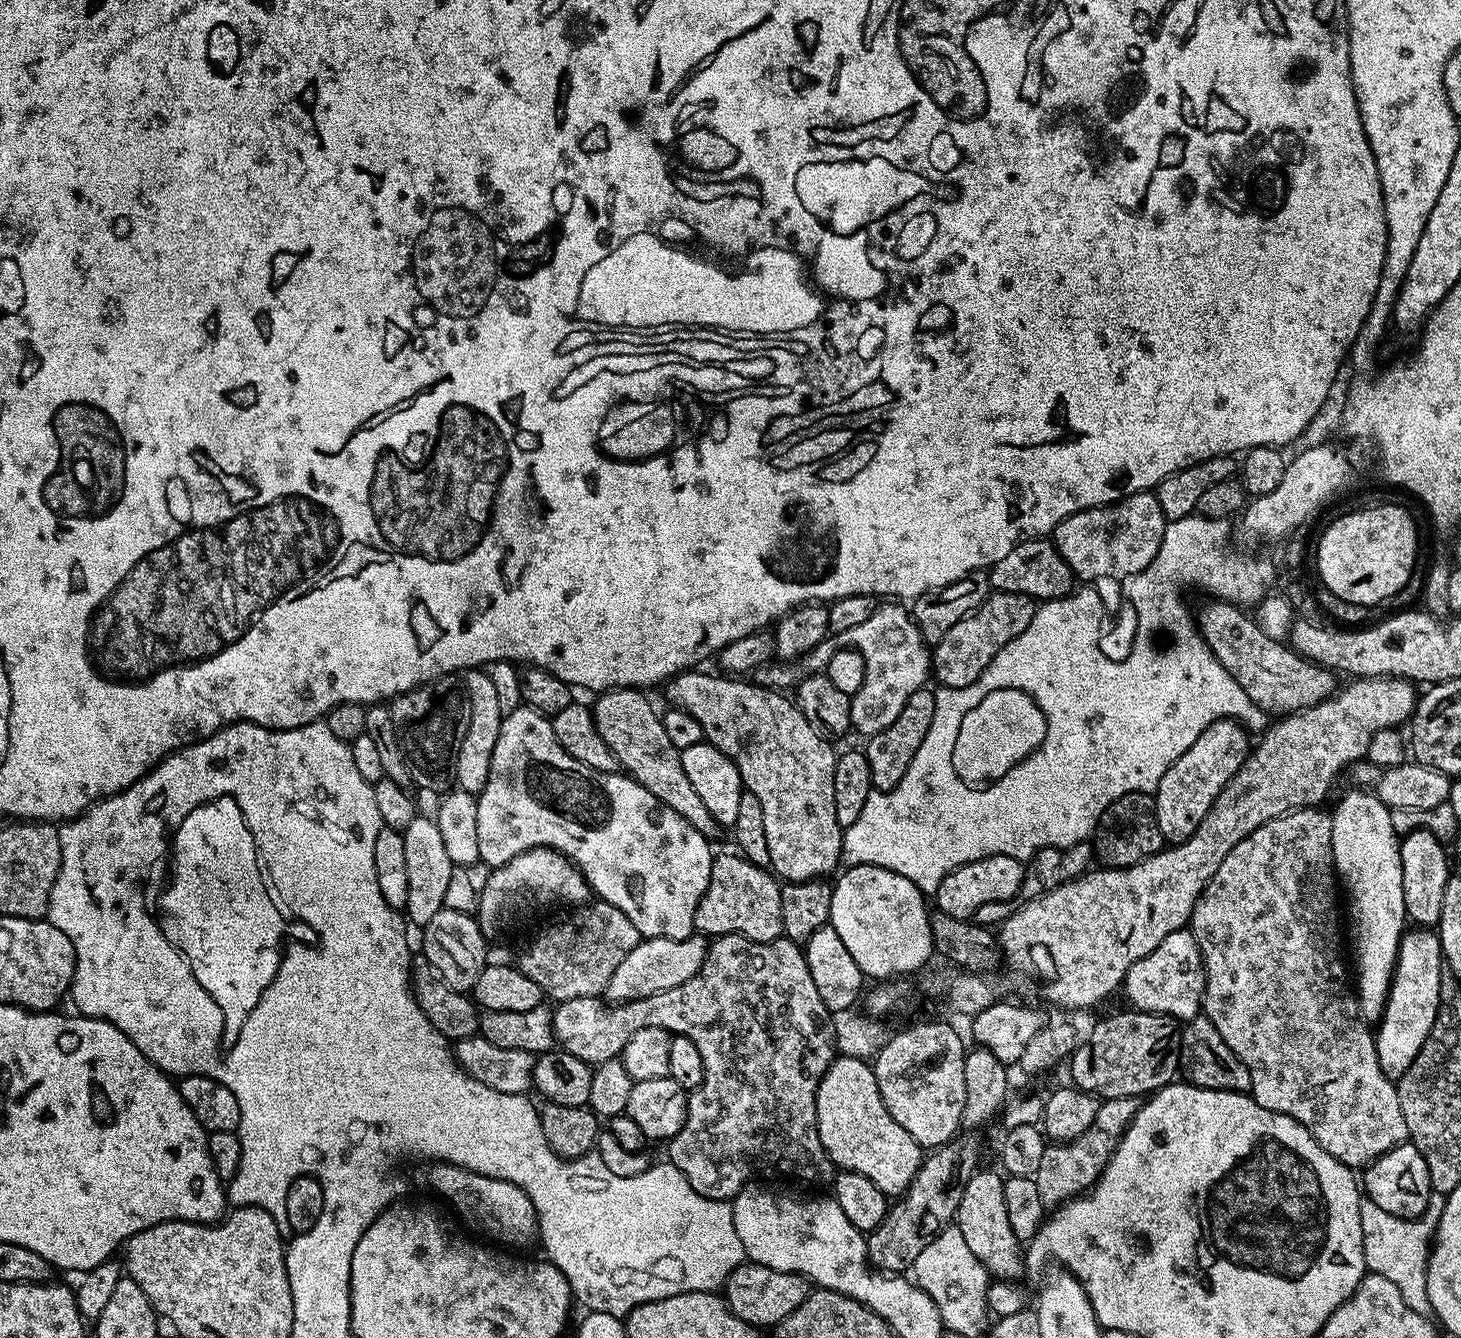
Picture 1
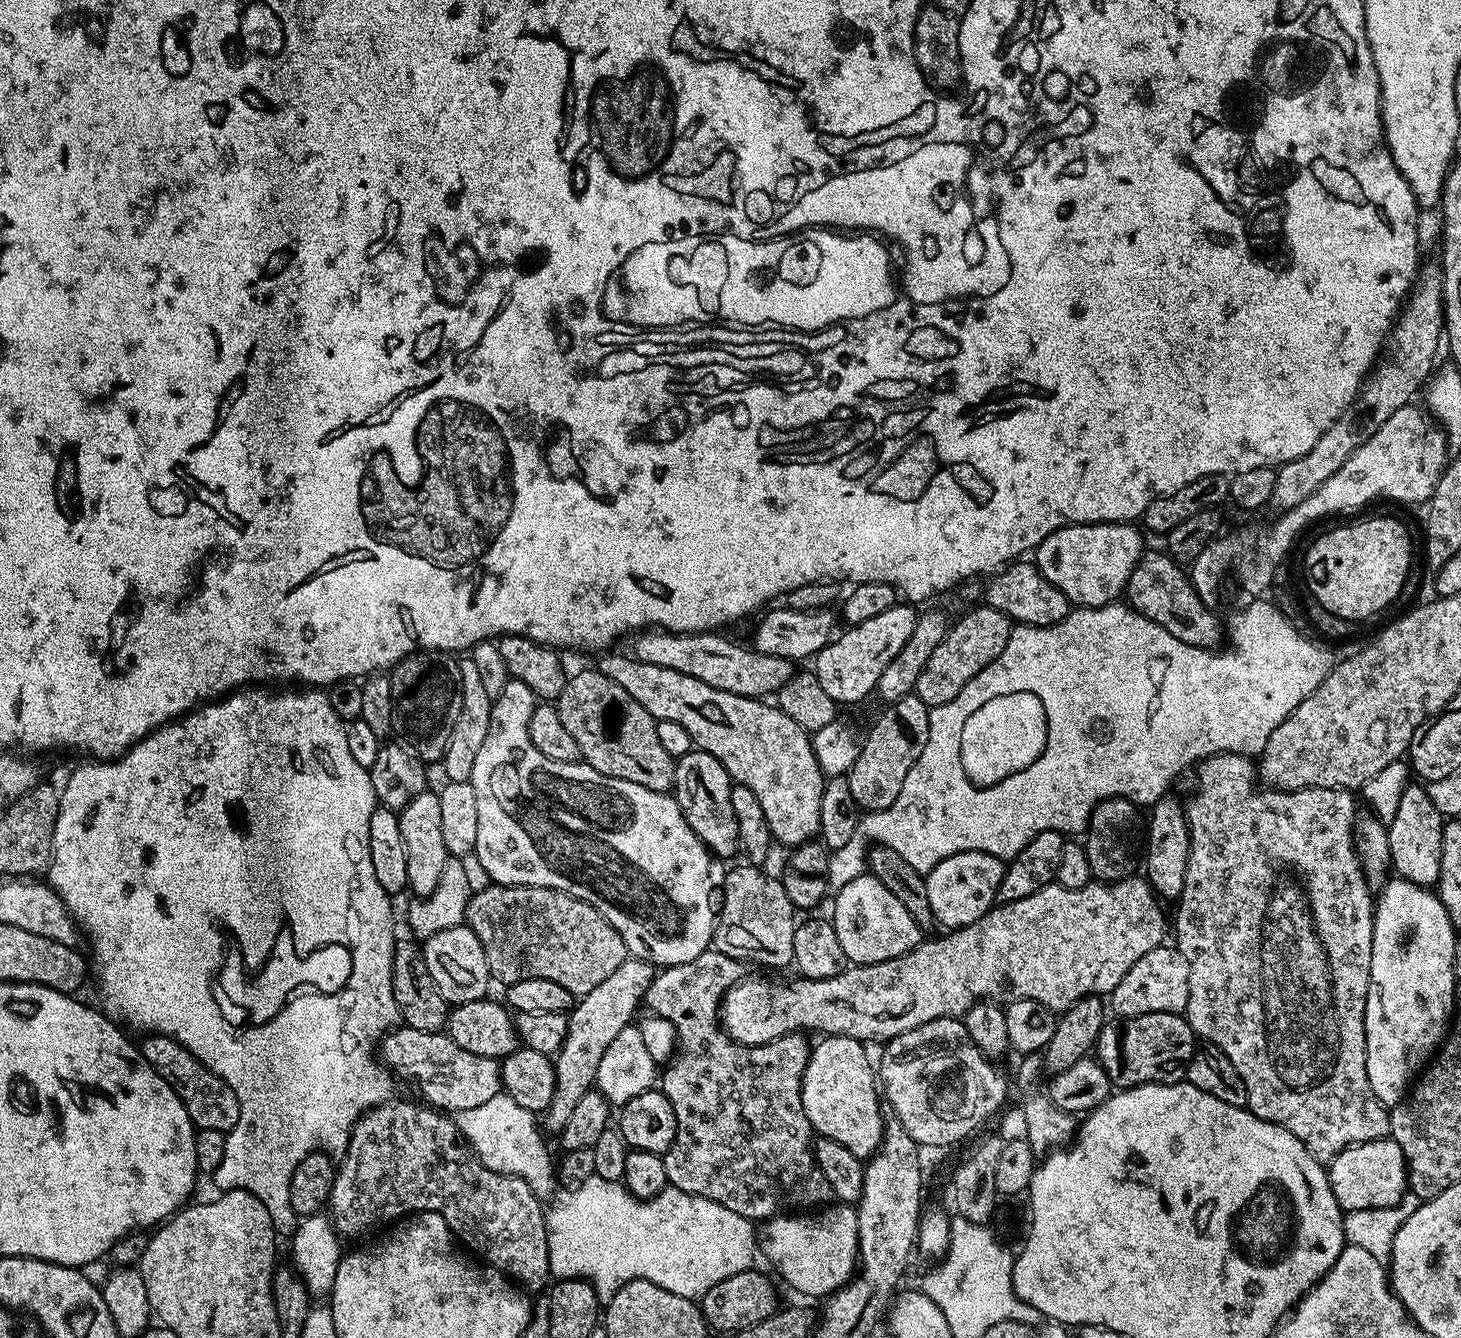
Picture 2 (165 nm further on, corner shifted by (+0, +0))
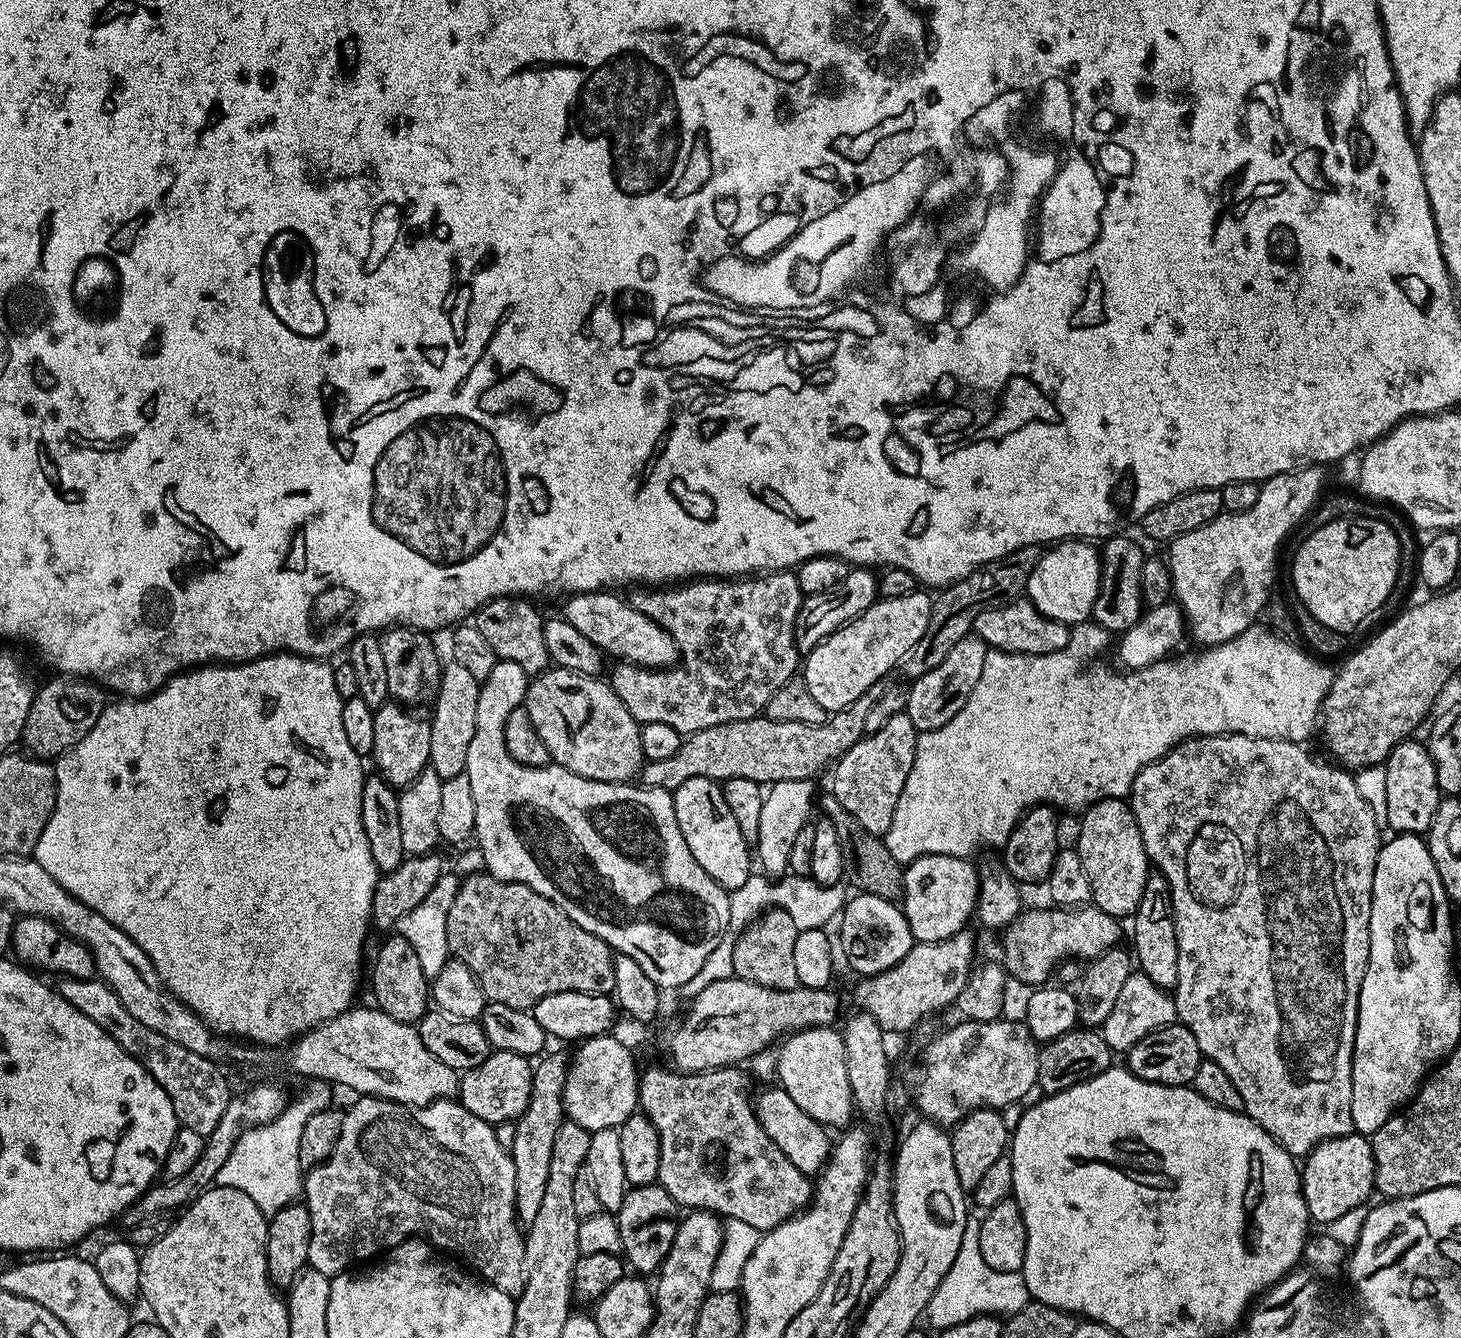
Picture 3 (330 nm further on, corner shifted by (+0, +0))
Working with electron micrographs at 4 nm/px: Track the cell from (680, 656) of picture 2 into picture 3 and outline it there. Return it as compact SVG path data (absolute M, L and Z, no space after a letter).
M612 590L599 592L573 592L564 604L562 618L570 622L605 657L626 664L637 664L639 668L670 668L680 659L680 651L674 638L658 622L654 622L642 610L638 610L624 597Z

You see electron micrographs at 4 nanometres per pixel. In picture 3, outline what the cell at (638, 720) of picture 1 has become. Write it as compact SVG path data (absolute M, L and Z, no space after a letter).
M552 666L529 683L522 707L528 711L534 730L538 730L538 738L546 742L553 764L587 780L632 782L646 763L640 737L642 726L626 710L611 683L602 681Z

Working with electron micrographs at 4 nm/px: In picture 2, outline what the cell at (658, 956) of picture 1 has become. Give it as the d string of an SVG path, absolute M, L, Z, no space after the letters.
M635 958L624 960L622 966L618 966L618 970L610 974L610 978L605 978L599 986L594 986L590 994L579 997L578 1003L571 1012L567 1013L566 1038L554 1057L556 1065L554 1098L542 1120L545 1133L563 1132L579 1100L587 1092L593 1091L598 1074L598 1062L602 1062L602 1054L606 1054L610 1042L614 1042L614 1038L618 1038L618 1034L622 1034L622 1030L629 1027L634 1017L641 1011L639 1008L644 1004L644 996L652 985L653 975L653 965L644 960Z

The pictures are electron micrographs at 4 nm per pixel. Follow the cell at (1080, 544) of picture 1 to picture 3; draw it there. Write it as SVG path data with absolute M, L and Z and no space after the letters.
M1073 538L1053 543L1041 555L1028 579L1026 596L1038 611L1046 614L1046 618L1075 626L1091 617L1099 589L1100 554L1097 545L1083 538Z

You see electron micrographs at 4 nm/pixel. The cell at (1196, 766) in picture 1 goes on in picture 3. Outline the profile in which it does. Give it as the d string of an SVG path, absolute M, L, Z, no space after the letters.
M1149 871L1141 901L1136 912L1130 917L1130 923L1130 948L1139 971L1144 972L1146 978L1150 978L1150 982L1154 982L1159 988L1175 989L1178 978L1178 934L1172 917L1172 888L1161 872Z

